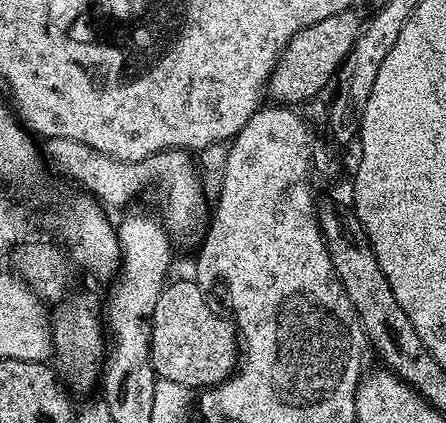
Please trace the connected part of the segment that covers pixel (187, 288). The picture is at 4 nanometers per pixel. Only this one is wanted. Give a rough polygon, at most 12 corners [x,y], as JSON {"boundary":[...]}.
{"boundary":[[196,279],[154,308],[153,369],[191,389],[238,366],[238,332]]}

